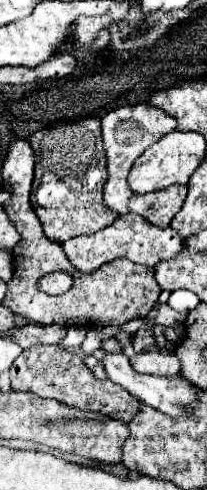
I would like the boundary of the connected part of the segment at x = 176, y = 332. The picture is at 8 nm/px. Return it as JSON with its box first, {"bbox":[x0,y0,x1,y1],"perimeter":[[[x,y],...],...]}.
{"bbox":[150,325,186,351],"perimeter":[[[176,325],[176,327],[152,327],[150,331],[152,339],[154,339],[154,345],[160,347],[160,349],[166,349],[166,351],[174,351],[182,341],[186,341],[186,327],[184,325]]]}

